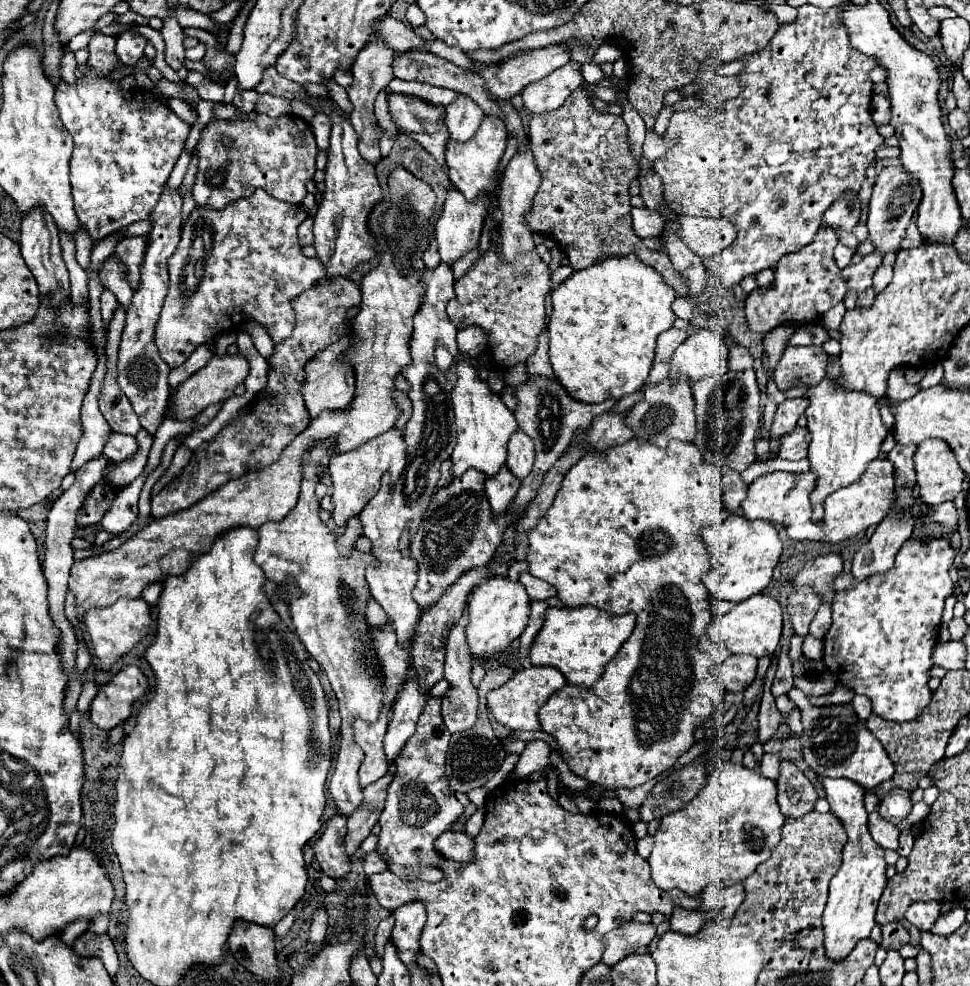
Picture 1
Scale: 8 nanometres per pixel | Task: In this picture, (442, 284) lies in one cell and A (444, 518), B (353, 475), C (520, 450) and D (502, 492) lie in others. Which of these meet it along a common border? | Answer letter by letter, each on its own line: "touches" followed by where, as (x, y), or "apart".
A: touches (411, 557)
B: touches (389, 475)
C: apart
D: apart

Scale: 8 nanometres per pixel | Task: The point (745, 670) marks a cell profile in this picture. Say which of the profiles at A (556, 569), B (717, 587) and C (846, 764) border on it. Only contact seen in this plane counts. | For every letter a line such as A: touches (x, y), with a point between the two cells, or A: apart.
A: touches (719, 679)
B: apart
C: apart

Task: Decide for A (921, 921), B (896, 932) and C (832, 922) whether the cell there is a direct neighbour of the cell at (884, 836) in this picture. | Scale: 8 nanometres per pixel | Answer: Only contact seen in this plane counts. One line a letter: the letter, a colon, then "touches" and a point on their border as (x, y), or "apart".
A: apart
B: apart
C: touches (867, 823)

